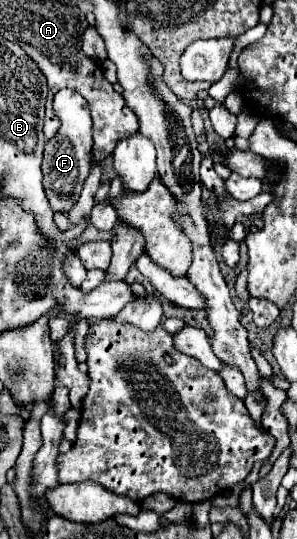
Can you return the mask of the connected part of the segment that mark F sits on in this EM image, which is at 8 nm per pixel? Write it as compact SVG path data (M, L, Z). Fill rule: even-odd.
M60 90L54 96L54 112L60 120L58 134L46 142L44 148L44 190L50 200L52 210L68 212L74 202L80 196L82 184L90 170L90 152L92 152L92 120L90 120L90 108L86 100L74 92L74 90Z

